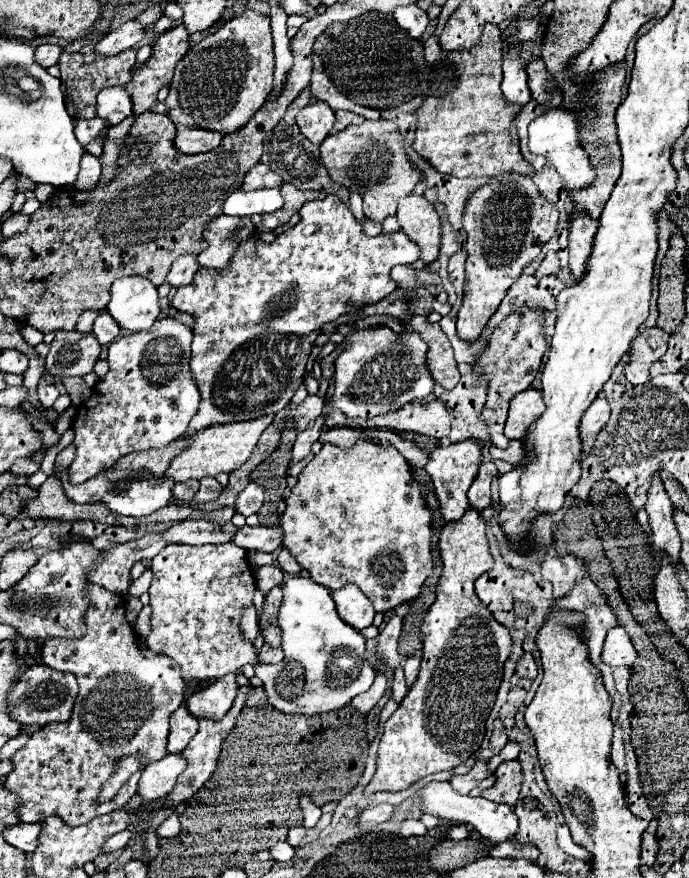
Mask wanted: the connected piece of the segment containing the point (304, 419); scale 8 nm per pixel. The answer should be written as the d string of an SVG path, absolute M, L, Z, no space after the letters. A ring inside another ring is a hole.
M315 394L315 396L307 396L297 408L295 408L295 428L301 432L309 426L309 422L313 422L319 414L321 414L321 408L325 404L325 394Z

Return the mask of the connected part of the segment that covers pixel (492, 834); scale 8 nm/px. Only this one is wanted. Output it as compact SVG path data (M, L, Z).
M431 782L419 792L419 796L421 796L423 812L433 814L433 816L441 816L441 818L447 818L453 822L461 822L461 824L471 824L483 838L487 838L493 844L511 840L517 832L517 816L515 816L513 808L509 808L507 804L489 802L485 798L463 796L457 790L453 790L449 782Z

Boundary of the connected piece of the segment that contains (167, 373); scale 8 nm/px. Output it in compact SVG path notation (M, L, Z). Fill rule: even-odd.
M159 318L153 324L153 328L137 332L133 336L123 336L113 344L109 344L109 358L107 358L109 372L93 388L91 398L77 408L77 418L73 422L75 430L73 444L77 448L75 460L69 466L73 484L81 484L97 476L125 454L149 448L163 448L165 444L177 440L185 432L199 404L197 386L193 384L193 376L189 372L189 356L191 356L191 328L187 328L175 318Z

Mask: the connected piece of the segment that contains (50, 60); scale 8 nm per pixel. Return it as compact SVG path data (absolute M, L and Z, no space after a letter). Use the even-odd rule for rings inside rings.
M57 44L37 46L35 56L37 56L37 62L39 62L43 68L49 68L49 66L57 64L57 60L59 60L59 56L61 56L61 46L57 46Z

